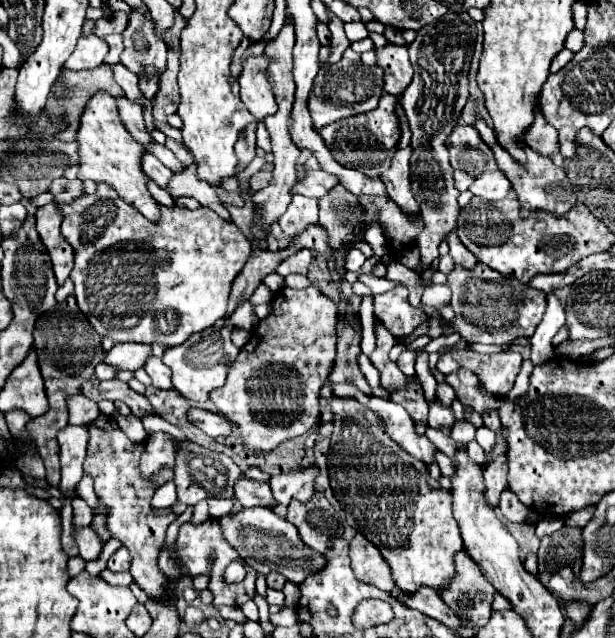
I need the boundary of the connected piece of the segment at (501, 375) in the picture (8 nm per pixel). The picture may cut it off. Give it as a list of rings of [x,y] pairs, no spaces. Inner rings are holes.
[[[462,348],[454,354],[444,354],[438,360],[438,370],[442,374],[450,374],[458,368],[468,368],[476,372],[482,386],[494,394],[508,394],[512,390],[520,366],[522,356],[514,350],[498,354],[478,354],[470,348]]]

